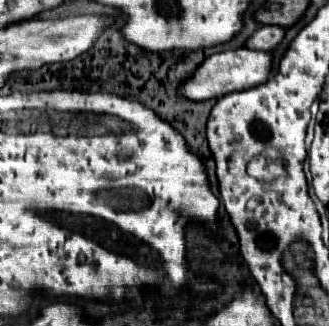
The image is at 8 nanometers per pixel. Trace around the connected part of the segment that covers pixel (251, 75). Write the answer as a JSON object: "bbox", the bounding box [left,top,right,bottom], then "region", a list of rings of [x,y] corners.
{"bbox":[182,48,272,102],"region":[[[246,48],[216,52],[216,54],[208,56],[194,70],[194,76],[190,76],[190,80],[186,80],[186,84],[182,84],[182,96],[186,96],[186,100],[202,102],[202,100],[220,98],[220,96],[226,96],[232,92],[252,88],[256,84],[266,82],[270,66],[272,66],[272,54],[268,54],[268,52],[254,52],[254,50],[246,50]]]}

